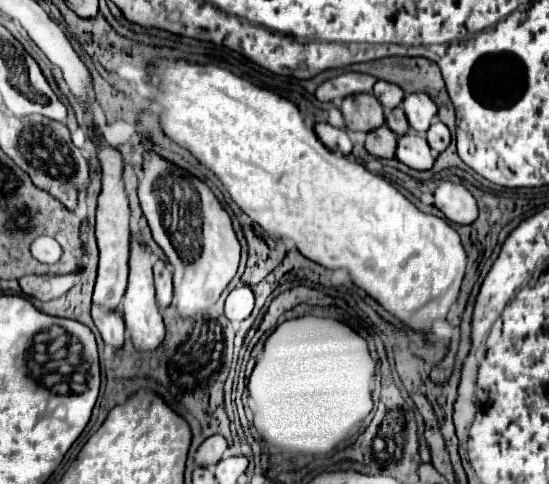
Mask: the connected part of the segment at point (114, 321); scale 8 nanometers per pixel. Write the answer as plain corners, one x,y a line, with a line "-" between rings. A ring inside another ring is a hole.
92,307
92,319
106,345
112,345
114,349
124,347
124,321
118,311
106,311
102,307

